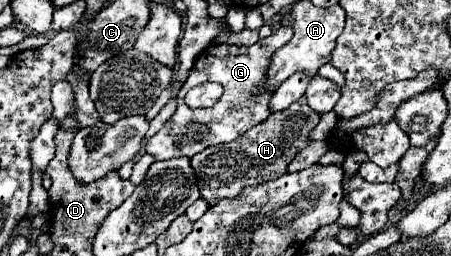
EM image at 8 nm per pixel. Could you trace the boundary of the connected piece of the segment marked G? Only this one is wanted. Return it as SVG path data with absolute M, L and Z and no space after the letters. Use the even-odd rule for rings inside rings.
M281 27L271 37L259 39L251 47L239 47L239 45L227 45L227 43L207 47L197 57L187 83L177 93L179 107L177 107L175 115L163 125L163 129L157 135L153 135L147 141L145 151L149 155L153 155L155 161L165 161L165 159L173 159L173 157L189 157L191 159L193 155L201 153L203 149L207 149L211 145L219 145L219 143L229 143L229 141L237 139L239 135L243 135L247 129L265 121L269 117L269 99L271 99L271 93L261 91L261 87L265 83L265 73L271 63L271 55L279 47L283 47L291 37L293 37L293 29ZM205 81L221 83L223 97L209 109L189 109L183 101L185 93L189 91L189 87L201 85Z

